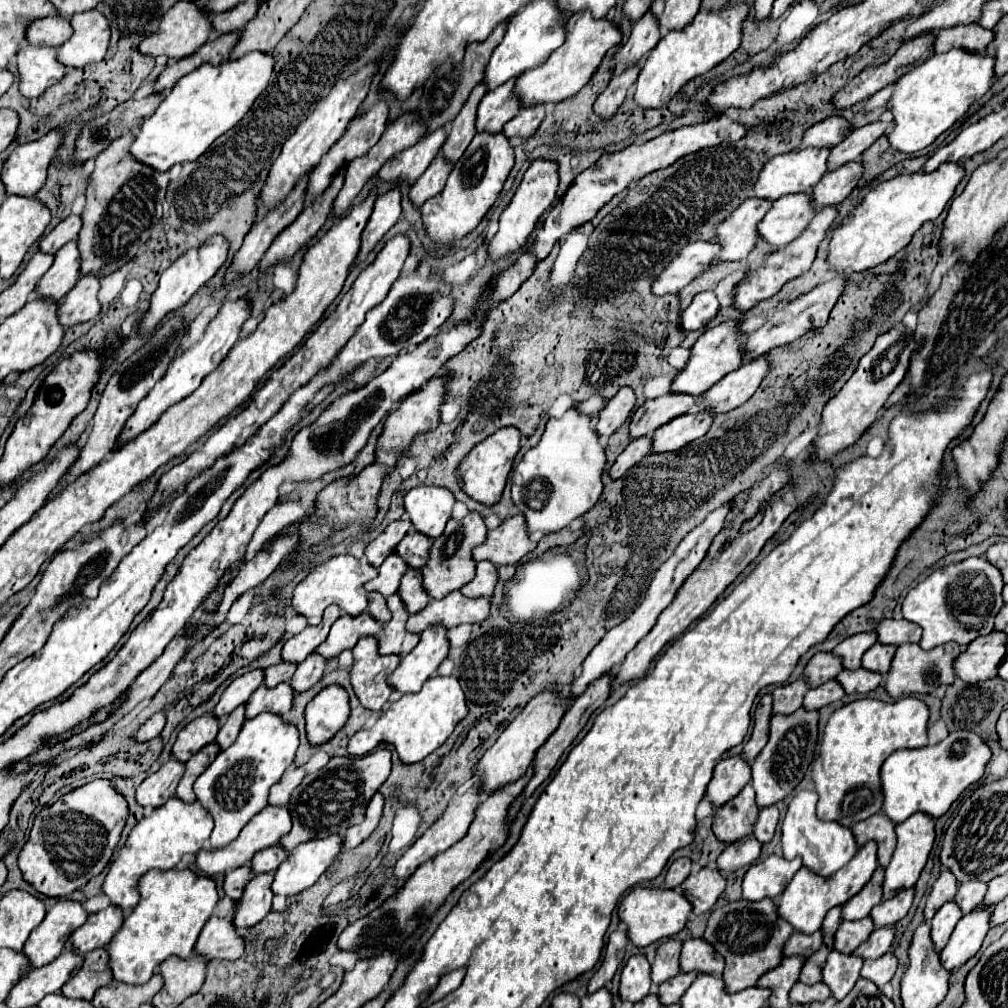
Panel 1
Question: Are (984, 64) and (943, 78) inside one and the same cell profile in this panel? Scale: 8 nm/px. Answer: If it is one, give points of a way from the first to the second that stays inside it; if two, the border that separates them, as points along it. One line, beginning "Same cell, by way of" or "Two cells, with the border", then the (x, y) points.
Same cell, by way of (982, 73)

